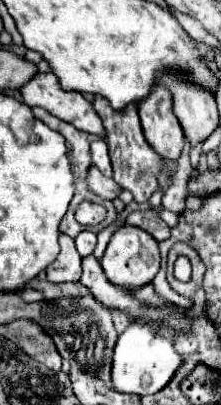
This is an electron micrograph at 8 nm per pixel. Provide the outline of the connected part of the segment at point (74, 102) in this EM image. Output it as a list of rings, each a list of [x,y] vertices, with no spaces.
[[[36,74],[20,88],[20,92],[24,96],[24,104],[40,106],[82,132],[106,138],[102,118],[94,112],[92,104],[80,92],[66,92],[64,88],[58,88],[58,78],[54,74]]]

